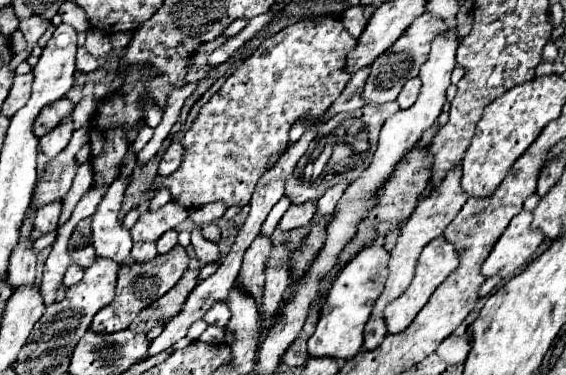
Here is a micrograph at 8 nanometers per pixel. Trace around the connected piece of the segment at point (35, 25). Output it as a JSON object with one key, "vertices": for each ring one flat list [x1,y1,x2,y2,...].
{"vertices":[[36,16,26,18,26,20,20,22,20,32,24,34,24,38,26,38,26,42,28,42,30,48,34,48,34,46,38,44,38,38,46,32,48,24,50,24,48,20,44,20,44,18,36,18]]}

